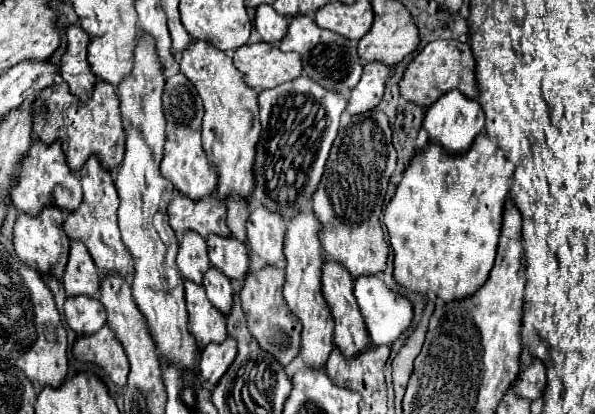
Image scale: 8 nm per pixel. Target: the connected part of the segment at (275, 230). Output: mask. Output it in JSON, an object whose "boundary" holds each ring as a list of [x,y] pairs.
{"boundary":[[[258,207],[250,213],[246,229],[254,255],[262,257],[268,265],[284,265],[286,257],[282,247],[284,247],[286,225],[282,215]]]}

